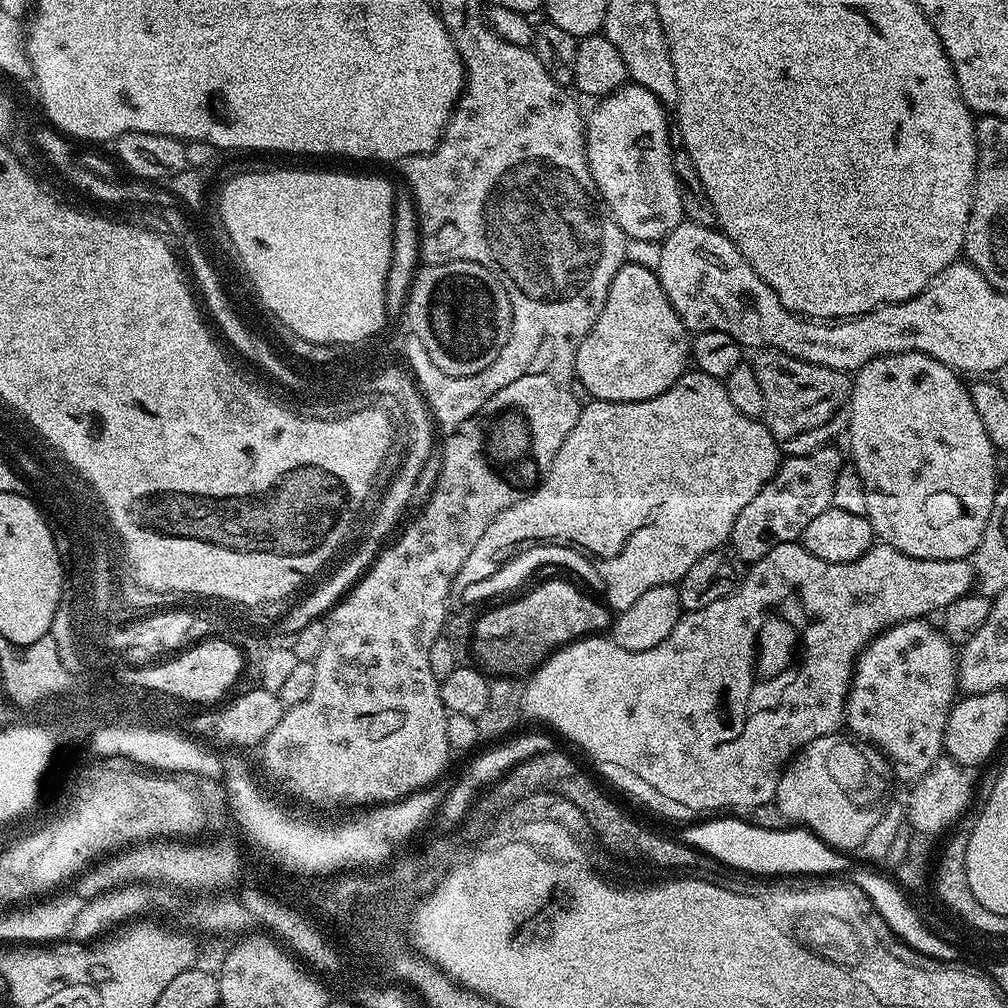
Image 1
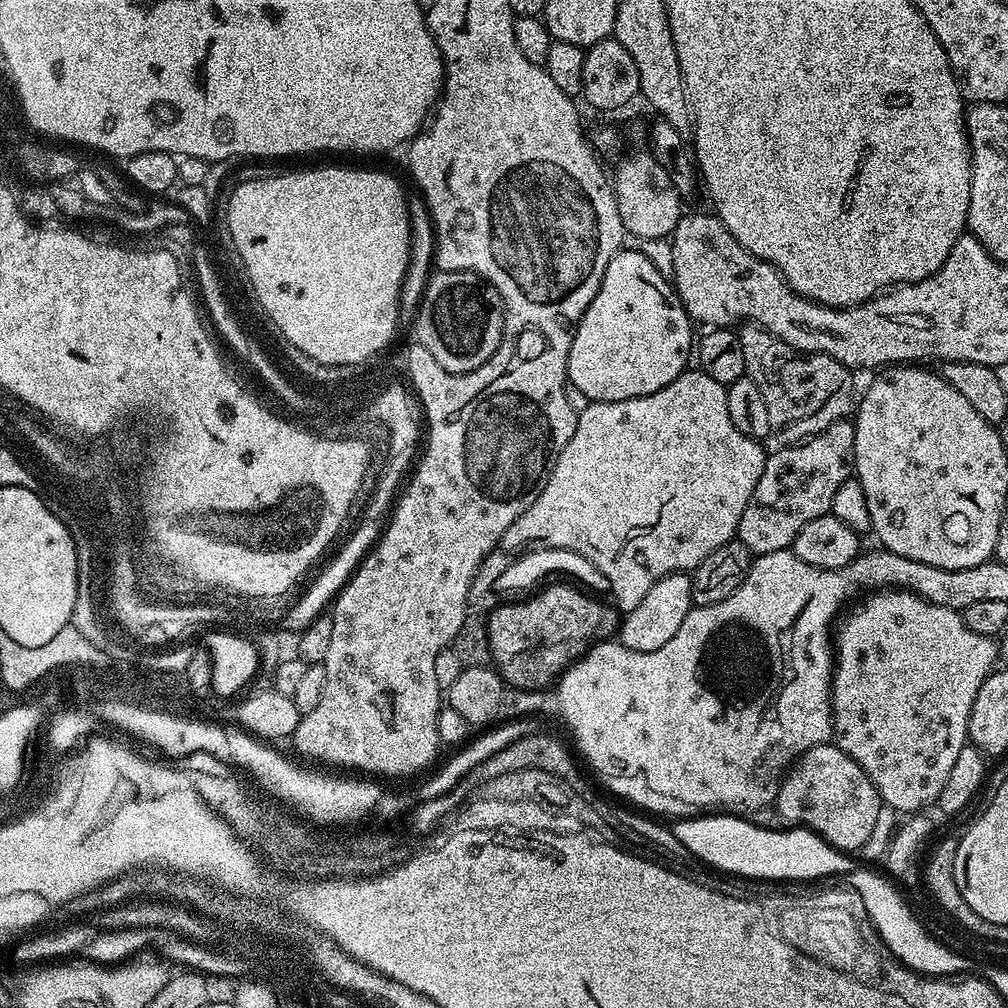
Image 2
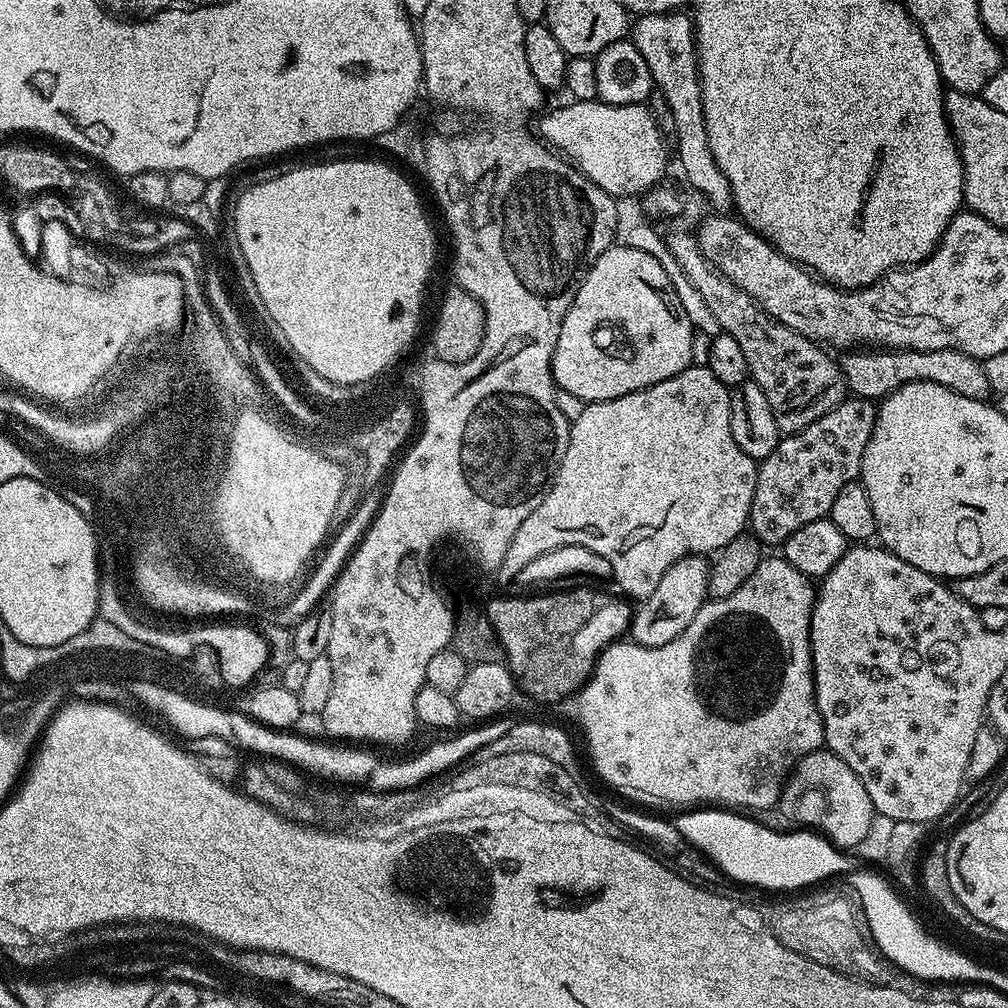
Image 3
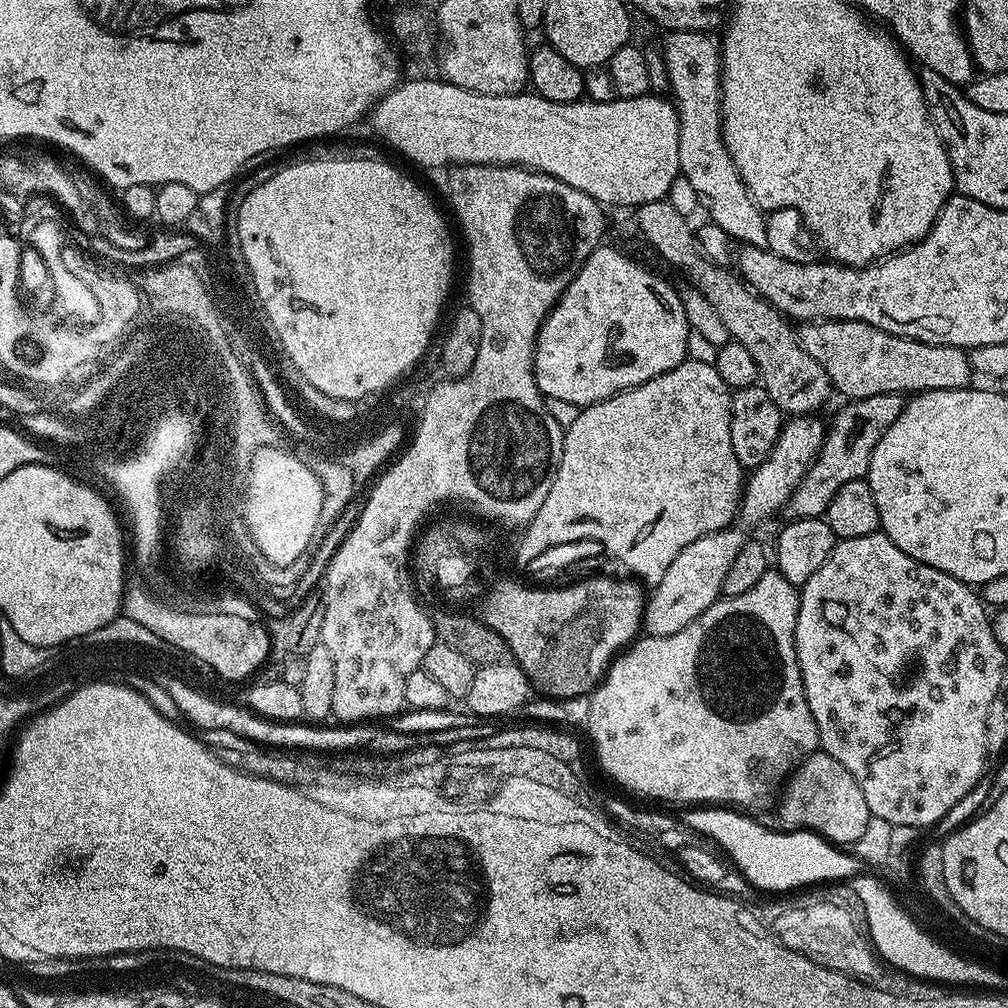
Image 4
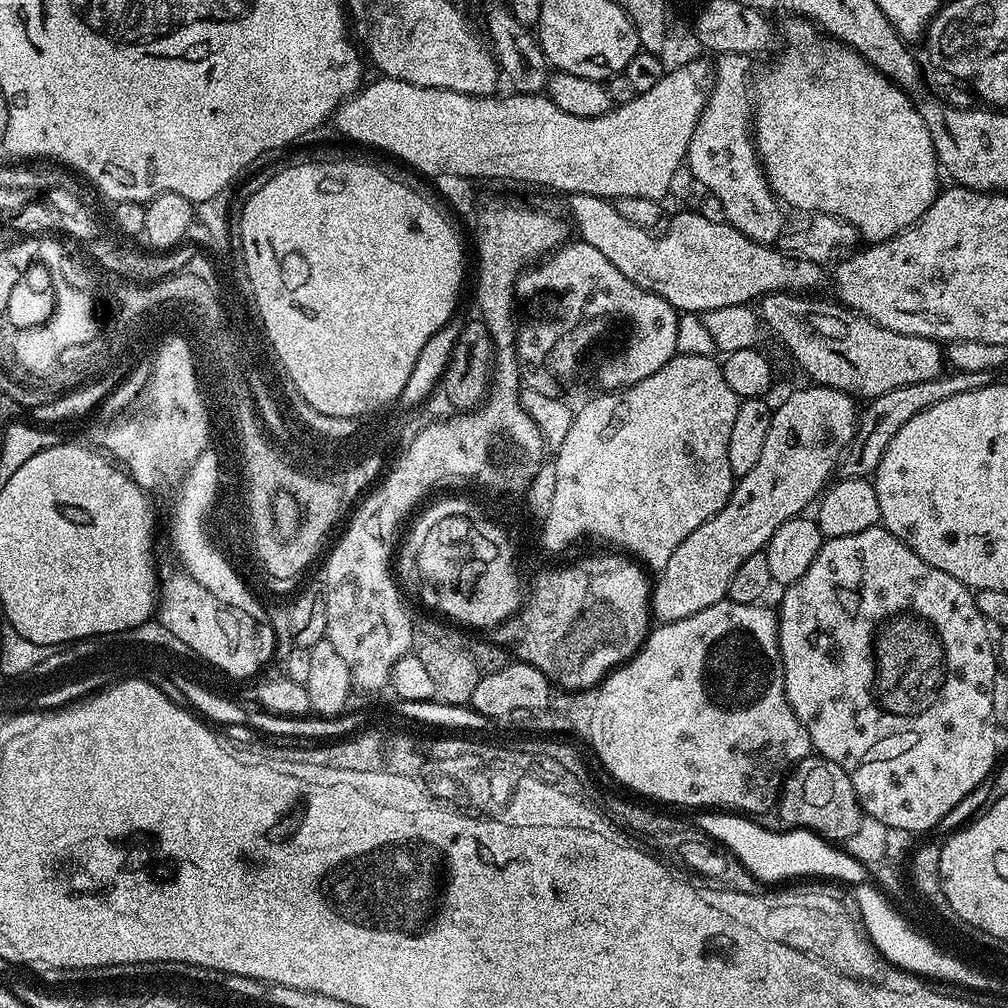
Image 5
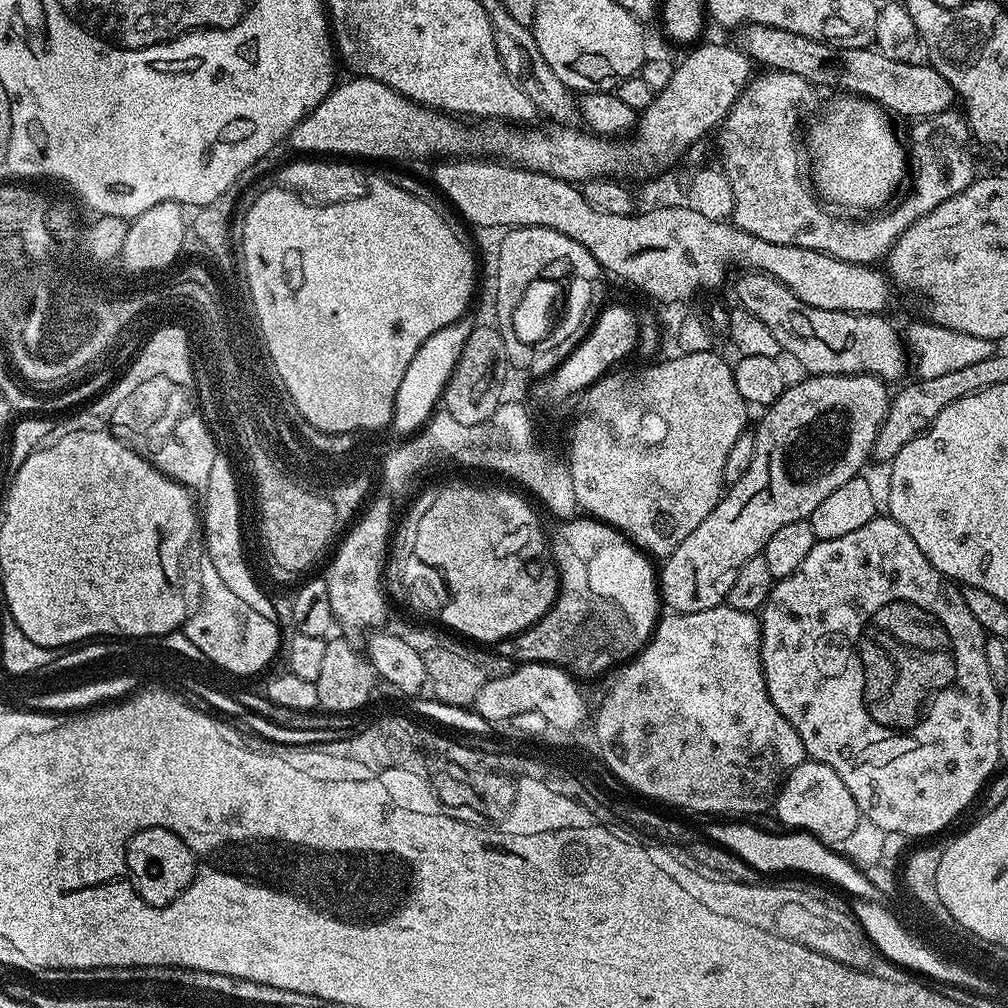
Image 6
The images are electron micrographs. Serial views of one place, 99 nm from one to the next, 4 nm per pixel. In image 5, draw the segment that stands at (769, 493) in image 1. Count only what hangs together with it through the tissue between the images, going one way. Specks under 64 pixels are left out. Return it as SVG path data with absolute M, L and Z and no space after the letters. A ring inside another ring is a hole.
M952 370L930 382L910 382L881 396L871 397L865 403L868 405L865 408L863 405L859 413L854 438L845 451L844 459L838 465L839 475L871 477L876 471L878 462L882 462L882 454L886 454L886 446L890 446L890 438L894 438L894 434L898 434L898 430L902 430L902 426L906 426L906 422L914 418L914 414L946 398L954 398L954 394L966 394L970 390L984 388L987 384L993 383L993 380L994 376L991 372L970 373Z

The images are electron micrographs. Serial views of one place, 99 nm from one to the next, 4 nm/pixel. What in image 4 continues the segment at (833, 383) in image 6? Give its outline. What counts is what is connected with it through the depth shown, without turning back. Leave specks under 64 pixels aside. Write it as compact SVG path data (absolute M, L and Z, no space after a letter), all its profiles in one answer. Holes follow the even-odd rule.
M816 414L794 416L781 428L774 450L768 455L766 462L762 462L757 468L751 469L750 475L747 477L744 494L740 501L739 515L741 517L749 516L752 520L768 520L775 512L779 513L783 509L784 503L790 498L790 494L796 489L798 482L802 482L802 478L808 473L808 467L812 465L812 461L820 453L826 431L825 421L820 421L820 418ZM729 526L718 530L714 534L706 534L698 538L698 542L690 542L670 567L662 582L658 582L651 589L652 597L647 597L642 617L642 628L649 636L669 636L678 634L690 622L694 622L711 604L721 599L724 590L724 579L738 558L738 550L746 543L746 536L737 526Z

